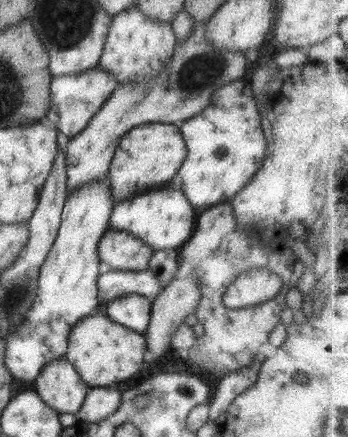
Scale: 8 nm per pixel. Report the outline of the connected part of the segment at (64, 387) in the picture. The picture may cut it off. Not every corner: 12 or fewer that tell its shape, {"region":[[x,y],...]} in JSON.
{"region":[[64,357],[31,382],[58,414],[75,415],[89,390]]}

